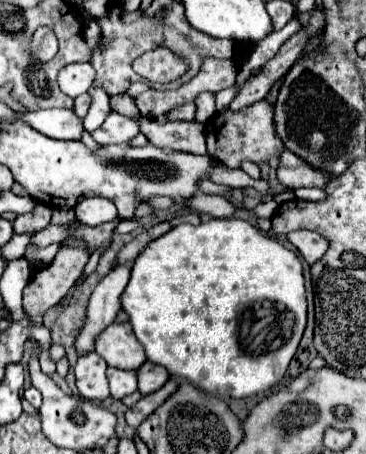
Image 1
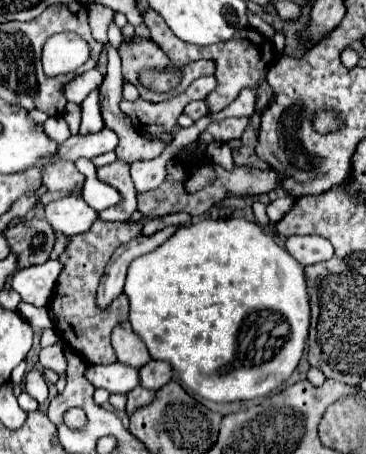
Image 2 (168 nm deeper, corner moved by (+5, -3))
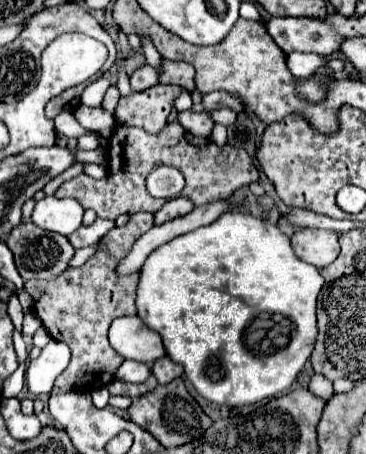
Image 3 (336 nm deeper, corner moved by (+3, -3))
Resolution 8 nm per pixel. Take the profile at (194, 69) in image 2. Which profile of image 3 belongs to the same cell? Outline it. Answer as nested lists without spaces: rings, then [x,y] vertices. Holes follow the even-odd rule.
[[[162,61],[164,73],[160,75],[160,83],[172,83],[182,89],[194,91],[194,69],[184,61]]]

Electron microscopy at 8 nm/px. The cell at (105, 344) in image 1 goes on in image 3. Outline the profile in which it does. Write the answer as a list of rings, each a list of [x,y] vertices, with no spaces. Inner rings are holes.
[[[138,315],[112,321],[112,347],[124,359],[144,361],[148,365],[166,355],[160,335],[148,329]]]

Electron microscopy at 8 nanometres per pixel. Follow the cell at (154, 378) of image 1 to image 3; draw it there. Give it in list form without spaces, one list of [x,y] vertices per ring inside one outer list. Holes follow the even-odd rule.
[[[162,357],[158,359],[154,365],[152,365],[152,375],[158,379],[160,385],[166,385],[170,383],[172,379],[176,377],[182,377],[184,375],[184,367],[174,363],[170,357]]]

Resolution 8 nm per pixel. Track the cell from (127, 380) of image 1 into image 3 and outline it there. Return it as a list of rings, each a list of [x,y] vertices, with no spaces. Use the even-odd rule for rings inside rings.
[[[124,361],[116,371],[116,379],[128,383],[146,383],[150,375],[152,375],[152,367],[140,361]]]

